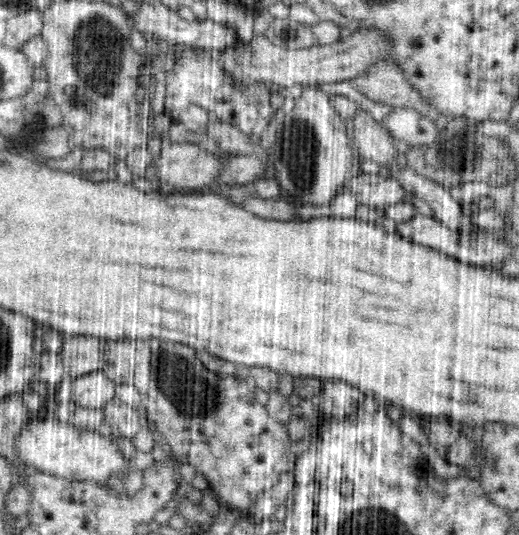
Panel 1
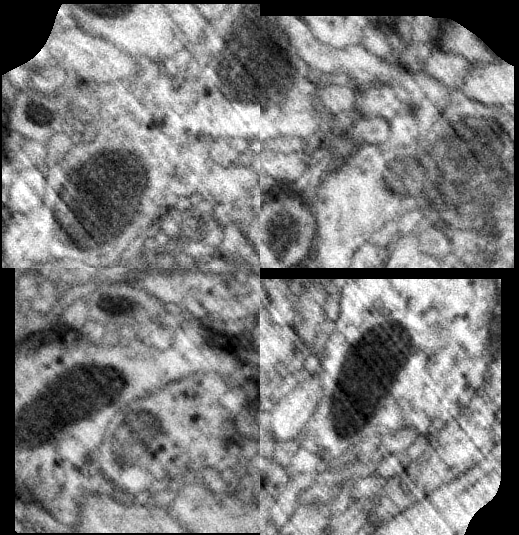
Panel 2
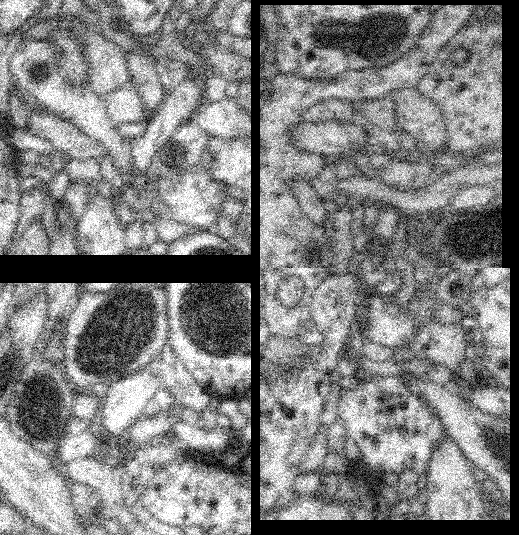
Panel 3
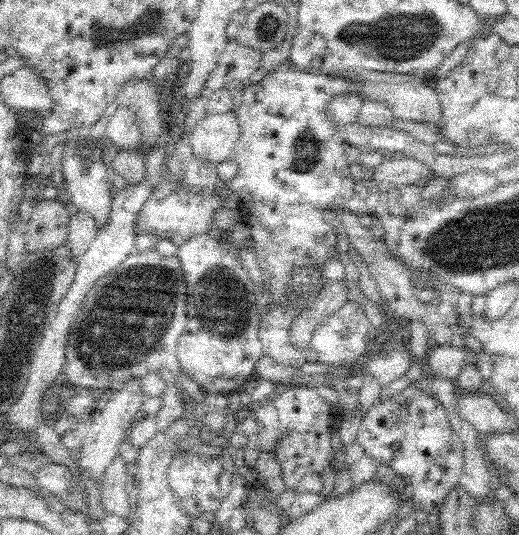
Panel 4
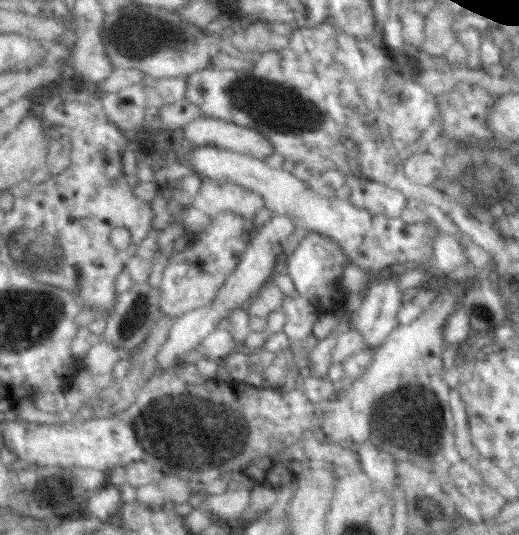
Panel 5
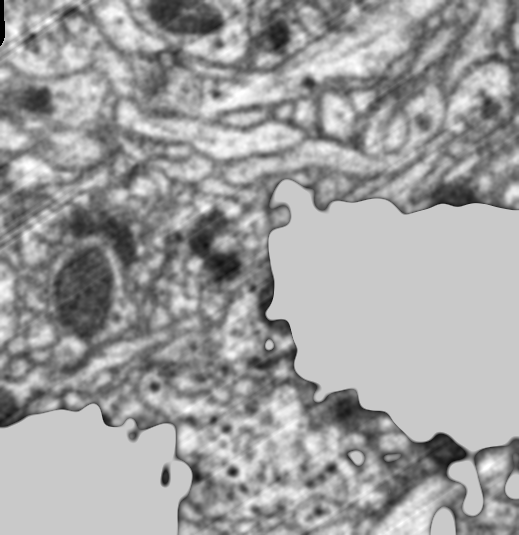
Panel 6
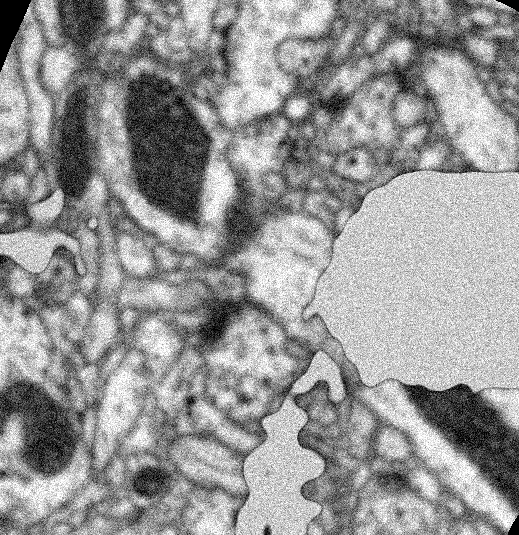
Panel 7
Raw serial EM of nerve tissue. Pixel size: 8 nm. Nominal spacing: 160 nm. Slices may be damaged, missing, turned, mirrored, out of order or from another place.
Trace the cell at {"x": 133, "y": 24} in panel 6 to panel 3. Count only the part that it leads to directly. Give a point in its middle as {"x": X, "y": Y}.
{"x": 280, "y": 256}

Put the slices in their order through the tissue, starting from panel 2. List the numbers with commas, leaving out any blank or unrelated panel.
2, 5, 6, 3, 4, 7, 1

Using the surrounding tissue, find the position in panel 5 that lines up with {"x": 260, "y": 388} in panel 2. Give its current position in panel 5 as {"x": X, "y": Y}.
{"x": 193, "y": 178}

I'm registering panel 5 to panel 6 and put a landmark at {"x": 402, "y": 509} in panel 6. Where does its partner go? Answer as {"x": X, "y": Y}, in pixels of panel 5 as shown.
{"x": 64, "y": 65}

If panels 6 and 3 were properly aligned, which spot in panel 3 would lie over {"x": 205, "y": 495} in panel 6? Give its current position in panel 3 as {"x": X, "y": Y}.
{"x": 271, "y": 485}

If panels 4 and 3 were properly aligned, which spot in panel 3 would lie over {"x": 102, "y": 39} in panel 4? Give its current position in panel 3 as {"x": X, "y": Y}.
{"x": 91, "y": 27}

